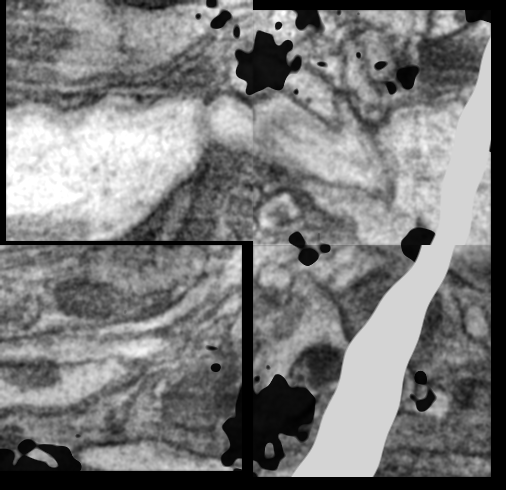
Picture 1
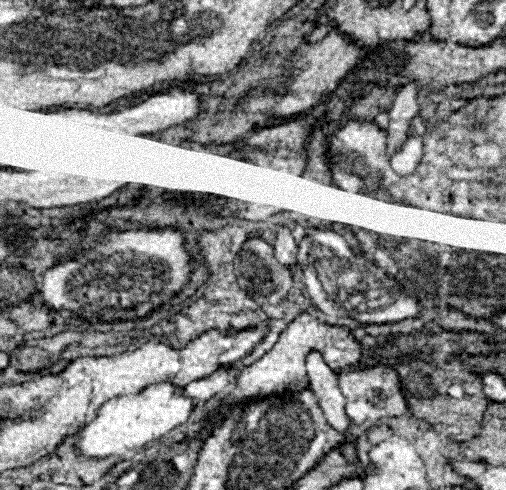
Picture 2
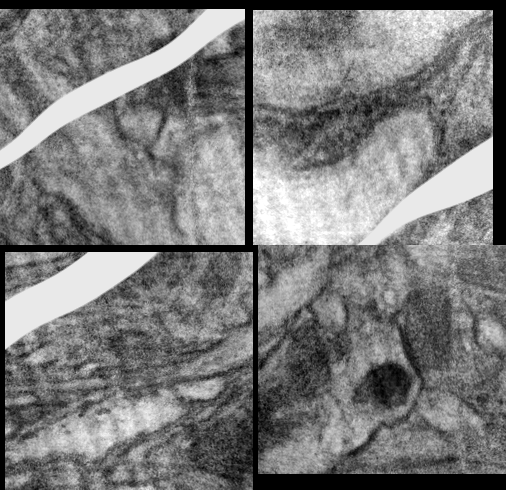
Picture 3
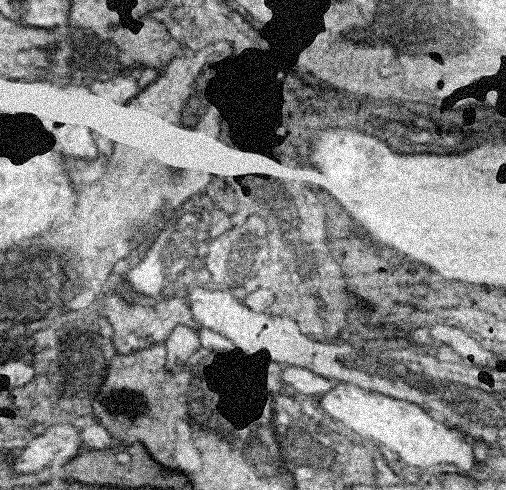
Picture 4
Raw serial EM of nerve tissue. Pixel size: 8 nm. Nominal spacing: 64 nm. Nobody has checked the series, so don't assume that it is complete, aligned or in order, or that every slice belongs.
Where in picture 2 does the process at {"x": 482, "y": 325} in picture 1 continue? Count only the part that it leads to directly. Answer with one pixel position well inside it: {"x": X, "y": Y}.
{"x": 495, "y": 387}

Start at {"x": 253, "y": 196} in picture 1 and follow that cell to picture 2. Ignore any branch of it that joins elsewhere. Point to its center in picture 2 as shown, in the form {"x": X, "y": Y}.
{"x": 285, "y": 246}

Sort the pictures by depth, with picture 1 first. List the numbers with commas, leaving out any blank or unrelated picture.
1, 3, 4, 2

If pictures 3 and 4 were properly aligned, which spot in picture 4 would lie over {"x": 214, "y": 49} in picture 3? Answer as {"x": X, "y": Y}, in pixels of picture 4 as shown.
{"x": 40, "y": 15}

